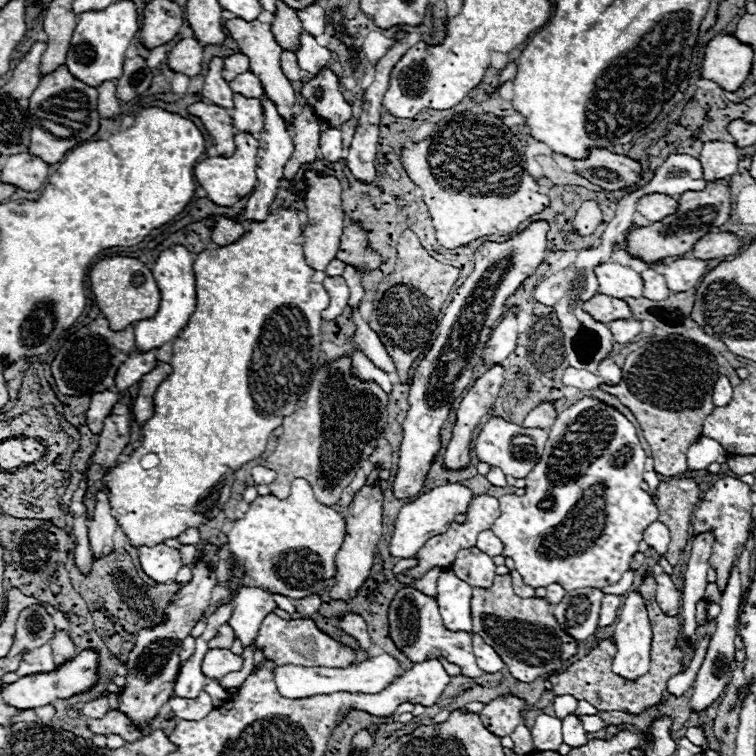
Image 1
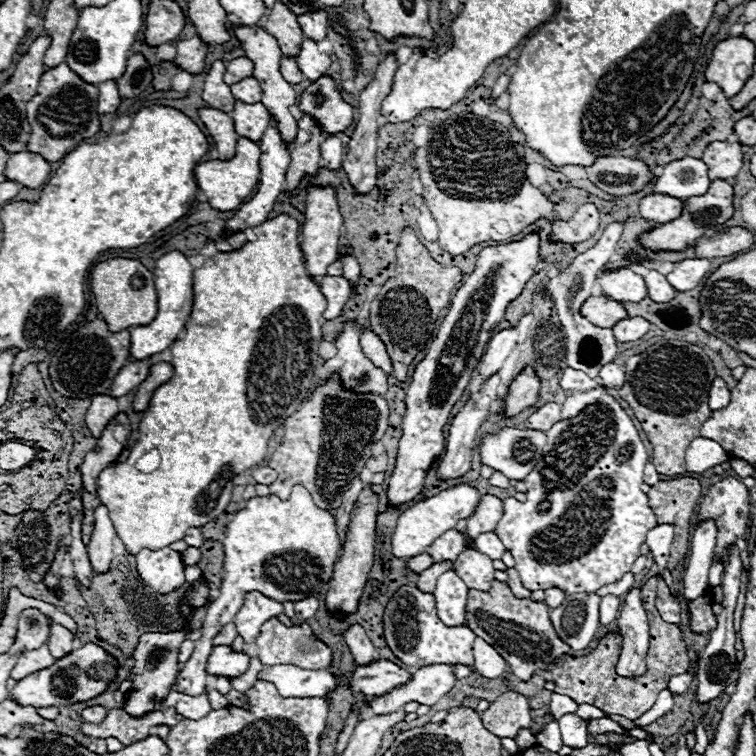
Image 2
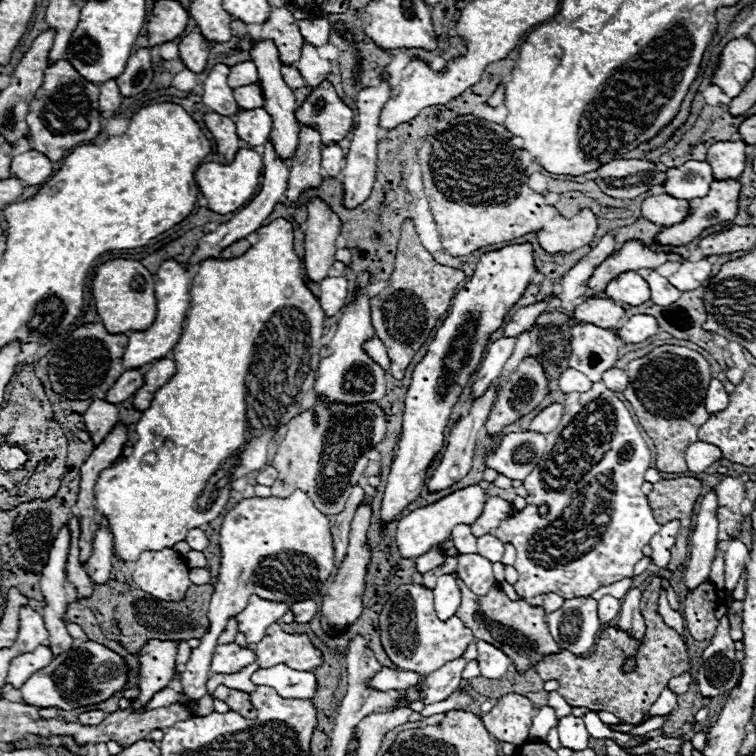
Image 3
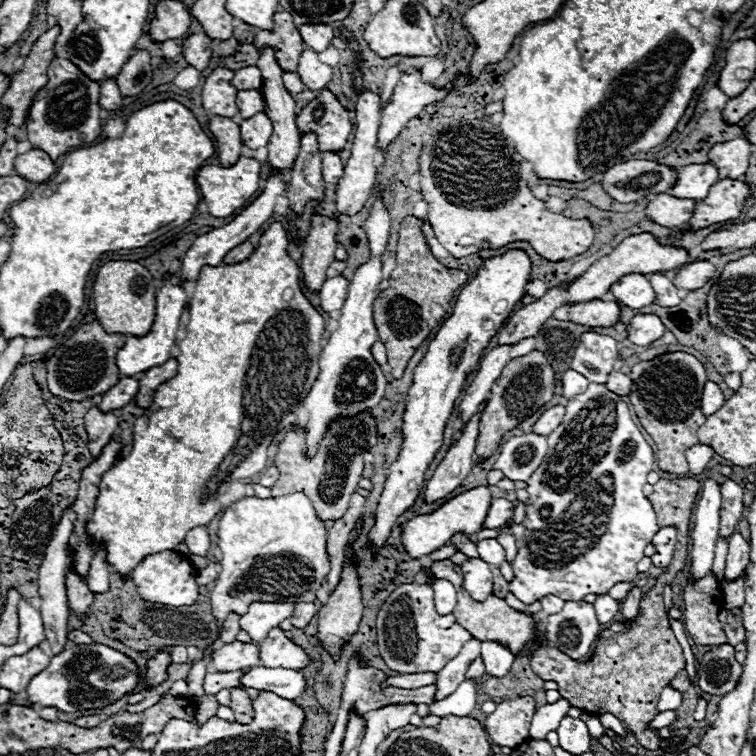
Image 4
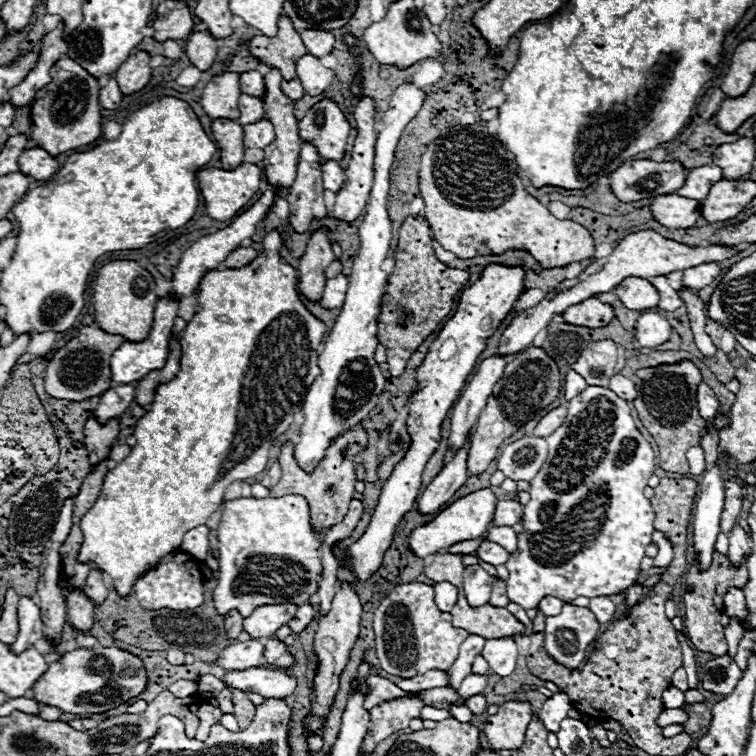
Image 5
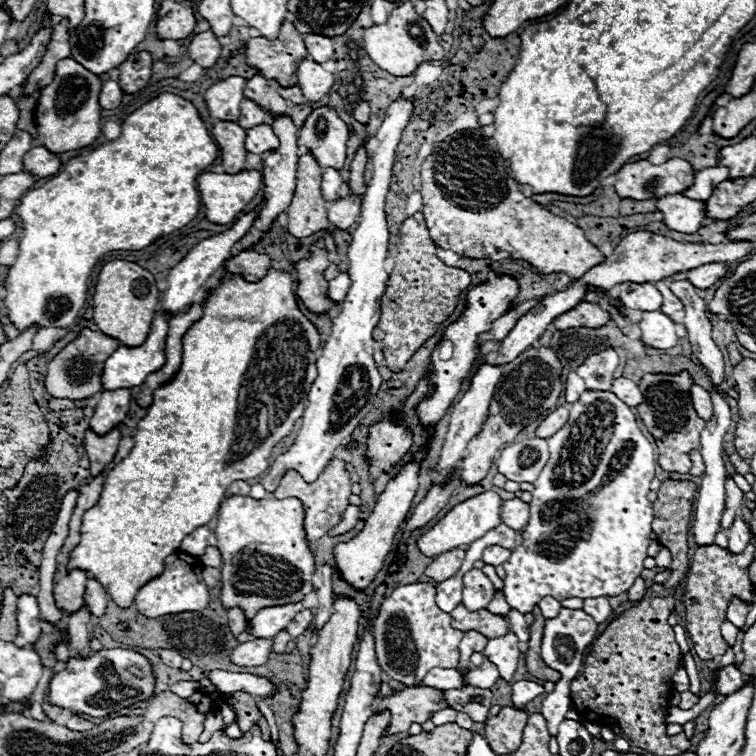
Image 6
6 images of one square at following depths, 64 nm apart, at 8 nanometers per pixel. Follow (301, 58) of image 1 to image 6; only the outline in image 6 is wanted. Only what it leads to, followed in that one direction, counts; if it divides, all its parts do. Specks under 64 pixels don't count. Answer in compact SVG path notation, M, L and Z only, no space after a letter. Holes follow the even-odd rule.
M304 58L298 64L298 86L302 88L302 94L306 100L320 100L326 96L334 86L334 74L326 72L318 62Z

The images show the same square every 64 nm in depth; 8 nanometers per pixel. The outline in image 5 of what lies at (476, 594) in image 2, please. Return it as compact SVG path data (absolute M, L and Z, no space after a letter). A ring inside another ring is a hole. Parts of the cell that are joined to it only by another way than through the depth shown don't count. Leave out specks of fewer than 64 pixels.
M462 586L458 588L460 596L456 606L452 608L452 624L464 628L470 634L478 634L484 640L490 638L518 638L526 632L524 624L512 616L506 608L496 608L490 602L478 608L472 608L468 600L464 600Z

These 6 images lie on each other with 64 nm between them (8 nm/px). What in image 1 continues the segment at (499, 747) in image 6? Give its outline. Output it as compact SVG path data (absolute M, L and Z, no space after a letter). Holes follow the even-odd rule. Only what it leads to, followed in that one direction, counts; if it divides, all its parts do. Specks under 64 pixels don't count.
M506 696L506 698L498 698L492 700L484 706L484 710L480 712L482 724L486 724L486 728L490 732L494 732L494 736L510 736L514 732L514 728L522 722L522 712L524 702L514 698L514 696Z

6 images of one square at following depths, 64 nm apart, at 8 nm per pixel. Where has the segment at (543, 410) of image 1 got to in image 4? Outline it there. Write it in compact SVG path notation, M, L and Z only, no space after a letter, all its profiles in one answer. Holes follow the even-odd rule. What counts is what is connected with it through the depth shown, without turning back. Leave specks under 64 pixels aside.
M552 406L552 408L548 408L538 420L536 420L536 424L532 426L532 432L538 432L538 434L542 434L542 436L548 436L560 422L562 422L562 418L564 418L564 406Z

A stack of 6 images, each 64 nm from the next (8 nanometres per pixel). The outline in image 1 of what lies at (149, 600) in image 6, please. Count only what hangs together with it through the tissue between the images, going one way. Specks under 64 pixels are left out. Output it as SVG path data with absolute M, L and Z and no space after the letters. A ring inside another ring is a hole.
M166 544L156 546L142 546L140 548L140 566L142 570L156 582L166 584L172 582L178 570L182 568L178 548L170 548Z

